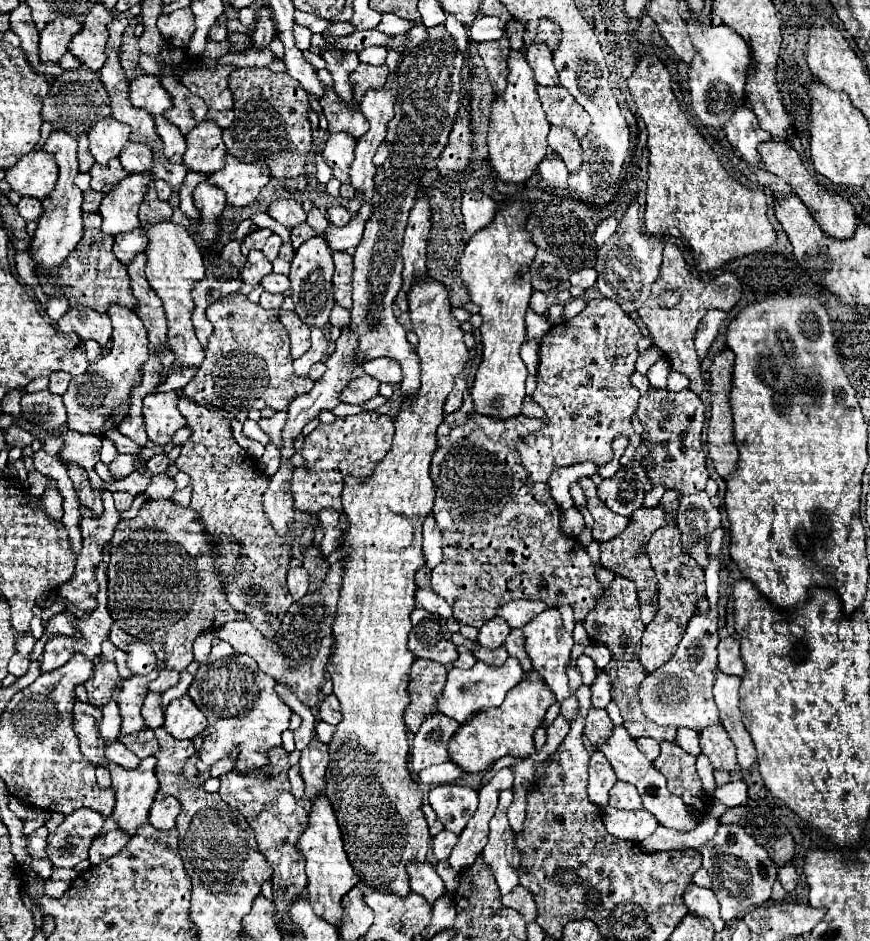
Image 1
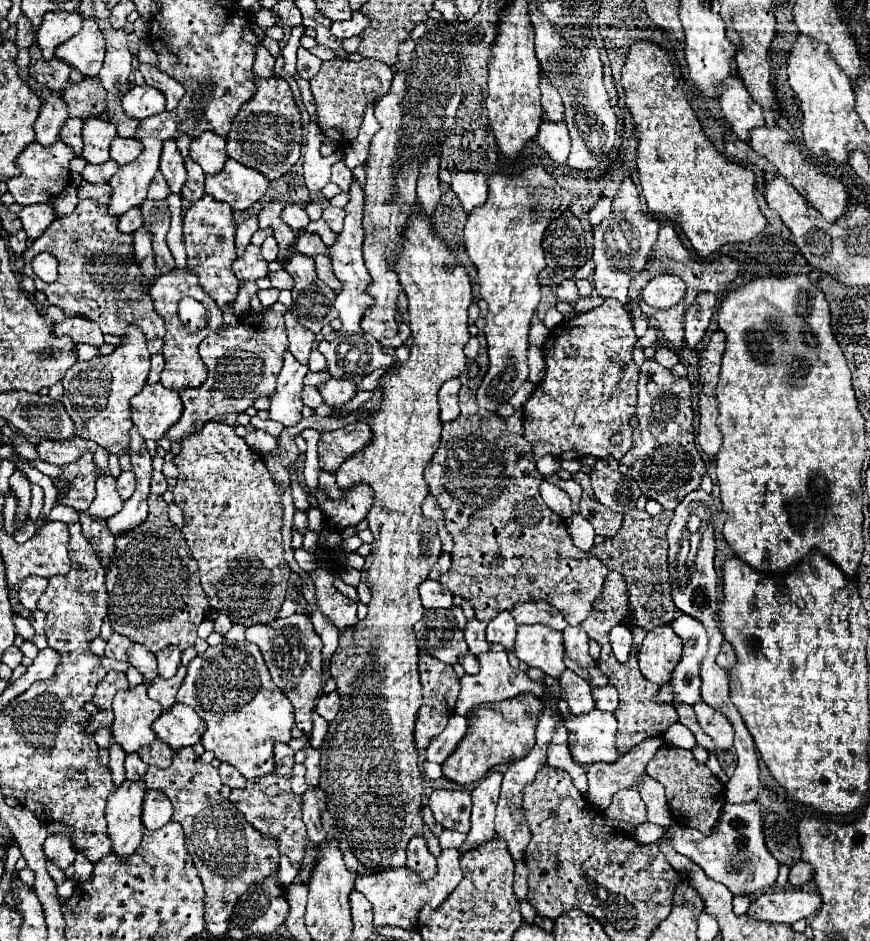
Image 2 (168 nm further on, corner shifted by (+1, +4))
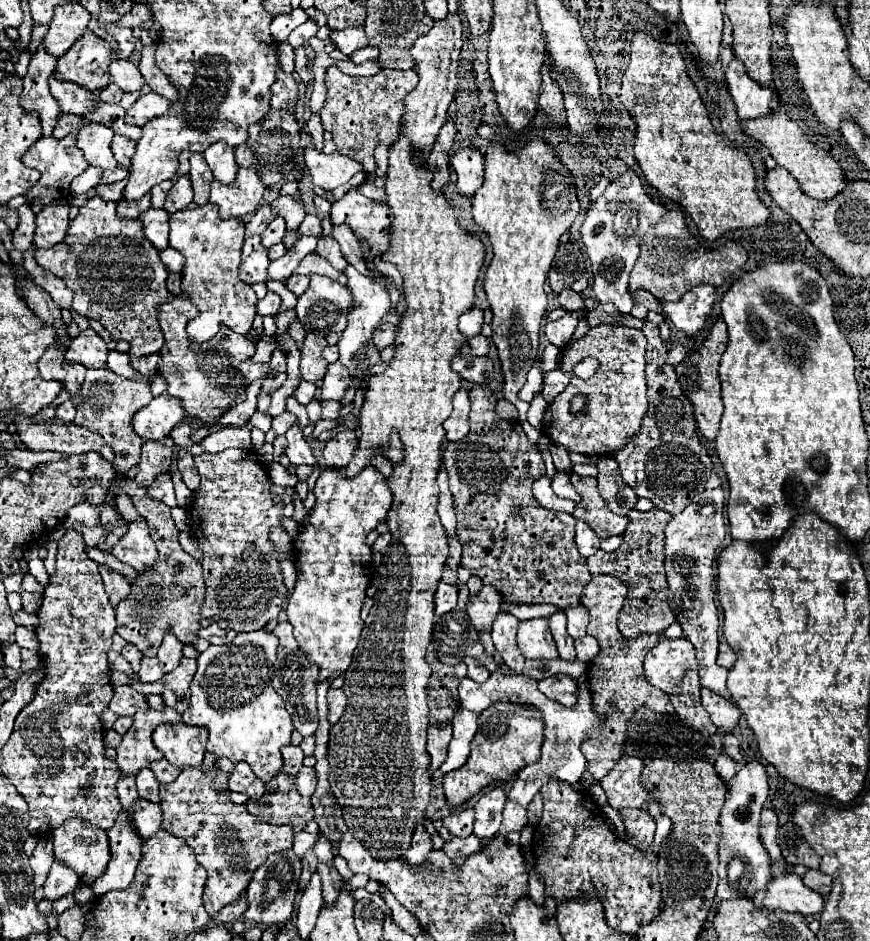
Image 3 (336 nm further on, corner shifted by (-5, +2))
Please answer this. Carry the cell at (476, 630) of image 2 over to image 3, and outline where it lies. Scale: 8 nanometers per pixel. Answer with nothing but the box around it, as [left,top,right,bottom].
[466,585,502,631]

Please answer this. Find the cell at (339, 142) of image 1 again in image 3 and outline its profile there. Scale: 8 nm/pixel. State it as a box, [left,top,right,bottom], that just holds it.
[330,189,400,308]

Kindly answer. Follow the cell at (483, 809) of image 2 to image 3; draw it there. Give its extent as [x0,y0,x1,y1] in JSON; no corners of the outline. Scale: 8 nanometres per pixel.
[474,789,506,839]

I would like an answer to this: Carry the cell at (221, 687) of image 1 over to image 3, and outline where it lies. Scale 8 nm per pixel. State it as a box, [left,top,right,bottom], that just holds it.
[182,629,294,783]

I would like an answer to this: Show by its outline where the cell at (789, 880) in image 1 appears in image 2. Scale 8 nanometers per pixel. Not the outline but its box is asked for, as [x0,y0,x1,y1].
[790,861,812,887]

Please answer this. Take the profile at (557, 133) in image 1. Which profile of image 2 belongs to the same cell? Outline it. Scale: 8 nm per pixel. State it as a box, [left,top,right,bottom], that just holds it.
[540,73,564,123]

